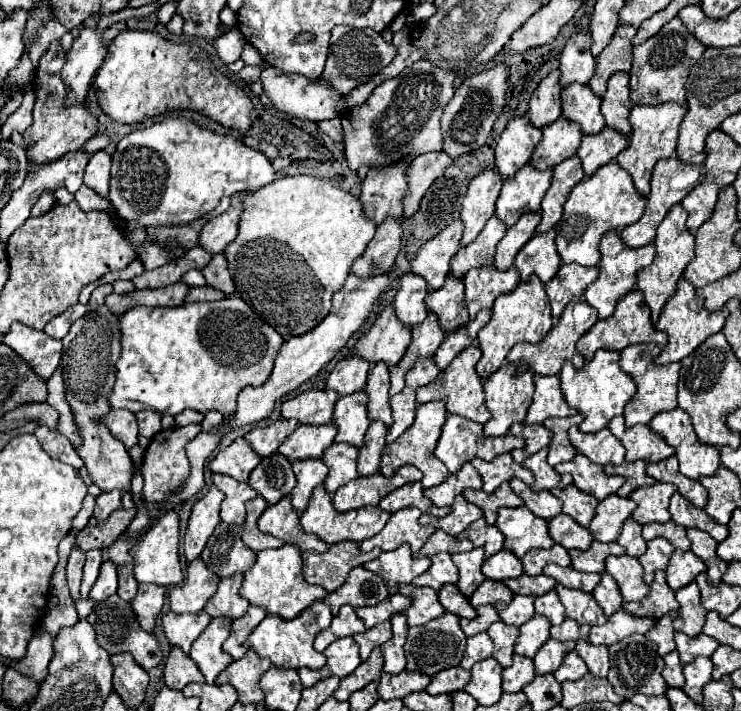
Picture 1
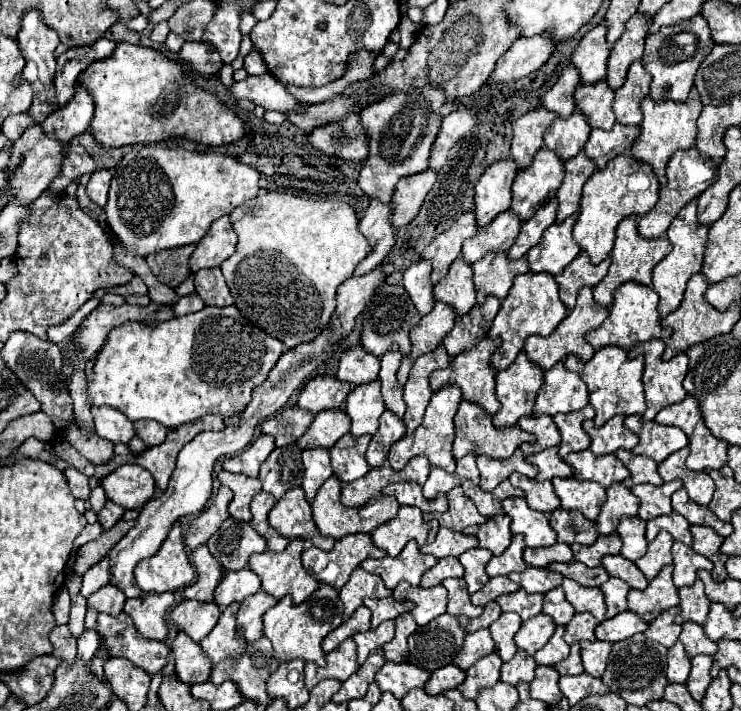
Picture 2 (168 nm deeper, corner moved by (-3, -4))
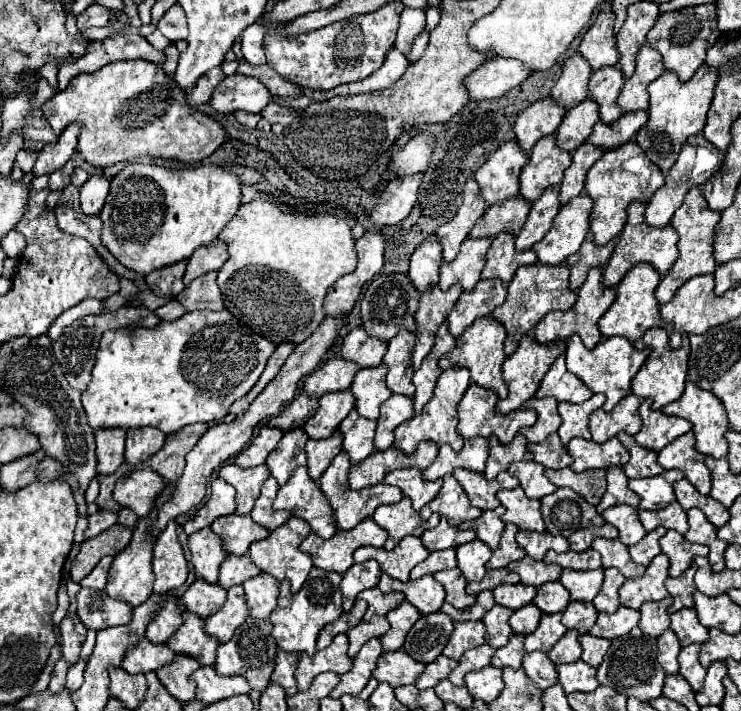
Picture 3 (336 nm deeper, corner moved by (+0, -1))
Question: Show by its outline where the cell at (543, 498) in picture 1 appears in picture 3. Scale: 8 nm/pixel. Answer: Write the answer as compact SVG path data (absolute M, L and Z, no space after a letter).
M517 461L509 465L509 473L515 475L527 493L527 497L541 499L543 495L553 493L557 487L545 477L545 467L537 465L535 461Z

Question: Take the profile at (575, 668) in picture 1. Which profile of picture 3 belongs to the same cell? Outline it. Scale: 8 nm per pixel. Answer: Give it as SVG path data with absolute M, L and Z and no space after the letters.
M569 629L569 631L561 637L561 641L557 641L559 645L555 645L555 647L549 651L549 657L551 657L551 661L553 661L555 665L579 661L579 657L581 657L581 645L579 645L577 637L579 637L579 631Z

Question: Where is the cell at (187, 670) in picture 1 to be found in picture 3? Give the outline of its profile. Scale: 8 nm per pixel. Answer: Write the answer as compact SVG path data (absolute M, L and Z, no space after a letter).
M185 613L183 625L177 629L177 633L167 643L175 653L181 655L195 655L201 665L213 665L215 663L215 651L219 647L219 641L213 635L205 633L203 619L195 613Z

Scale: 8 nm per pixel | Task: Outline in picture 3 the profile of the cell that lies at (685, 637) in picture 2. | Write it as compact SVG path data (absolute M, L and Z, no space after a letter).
M683 607L681 611L671 613L671 629L675 631L681 647L707 641L707 627L699 623L697 611L693 607Z

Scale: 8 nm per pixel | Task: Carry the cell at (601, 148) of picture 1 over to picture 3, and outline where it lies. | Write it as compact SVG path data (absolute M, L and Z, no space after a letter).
M633 111L633 113L623 113L617 121L613 123L603 123L597 121L593 127L593 133L589 135L587 143L599 147L599 149L615 149L635 137L635 133L647 123L647 111Z

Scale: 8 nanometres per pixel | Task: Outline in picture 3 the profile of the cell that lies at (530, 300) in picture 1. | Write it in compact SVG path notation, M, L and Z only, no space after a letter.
M533 263L519 267L517 273L513 275L513 281L507 287L507 299L503 305L499 305L493 311L493 317L501 321L507 329L507 341L505 341L505 353L511 355L515 353L519 341L523 335L527 335L549 311L567 311L575 305L577 295L575 291L569 289L569 269L567 265L543 265L543 263Z

